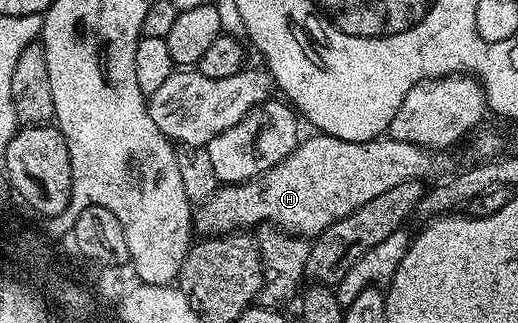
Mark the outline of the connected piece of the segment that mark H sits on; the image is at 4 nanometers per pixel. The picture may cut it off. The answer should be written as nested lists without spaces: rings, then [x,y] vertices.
[[[317,132],[311,135],[311,138],[303,137],[298,147],[287,158],[280,160],[280,164],[268,168],[268,172],[250,178],[247,182],[219,185],[215,194],[197,203],[192,210],[193,233],[202,238],[217,238],[219,234],[233,234],[250,228],[246,226],[257,228],[269,224],[281,226],[289,234],[297,234],[310,240],[324,232],[324,228],[336,224],[336,220],[368,204],[368,200],[376,200],[380,192],[388,192],[388,188],[396,188],[396,184],[404,184],[413,178],[427,180],[426,178],[440,173],[446,166],[445,153],[401,142],[389,136],[372,142],[349,142]]]

